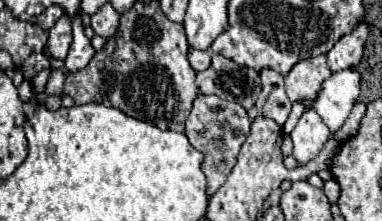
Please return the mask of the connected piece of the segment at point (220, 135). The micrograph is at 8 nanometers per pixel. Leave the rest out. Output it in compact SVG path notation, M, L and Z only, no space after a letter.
M199 95L193 101L193 109L185 121L185 135L189 143L203 153L203 171L209 181L209 195L213 195L229 177L229 171L233 169L239 149L245 143L249 135L249 115L247 111L233 101L219 99L217 95Z

